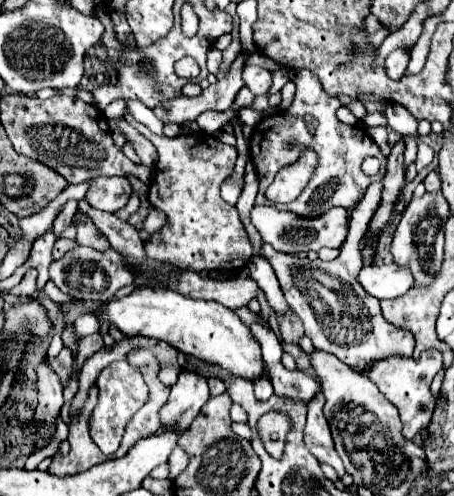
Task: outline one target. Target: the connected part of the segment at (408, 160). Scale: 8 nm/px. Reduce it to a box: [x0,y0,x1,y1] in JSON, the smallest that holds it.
[405,135,417,167]

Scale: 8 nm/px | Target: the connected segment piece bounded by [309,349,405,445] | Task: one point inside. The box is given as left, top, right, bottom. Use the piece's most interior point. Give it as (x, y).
(340, 384)

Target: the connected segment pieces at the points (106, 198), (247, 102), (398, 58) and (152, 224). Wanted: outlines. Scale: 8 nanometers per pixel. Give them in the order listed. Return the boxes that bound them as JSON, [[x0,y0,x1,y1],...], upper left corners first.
[[85,175,131,213],[233,87,255,109],[385,49,409,79],[145,207,165,233]]

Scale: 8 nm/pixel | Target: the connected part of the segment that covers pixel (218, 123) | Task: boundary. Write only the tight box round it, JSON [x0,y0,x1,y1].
[197,109,233,135]

